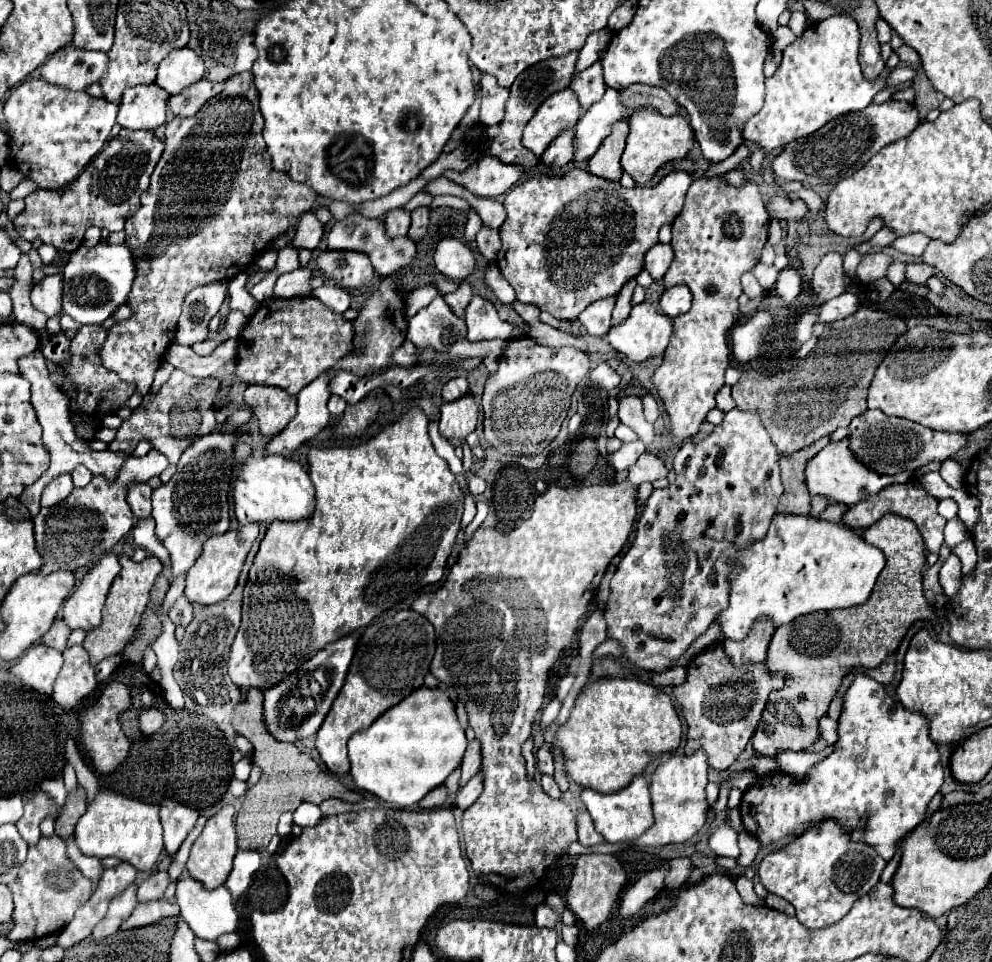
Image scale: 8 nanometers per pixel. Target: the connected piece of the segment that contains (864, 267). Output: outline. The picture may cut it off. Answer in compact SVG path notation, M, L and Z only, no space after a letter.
M868 253L862 257L856 273L858 273L858 279L880 279L880 277L886 277L886 267L892 263L892 257L884 255L884 253Z

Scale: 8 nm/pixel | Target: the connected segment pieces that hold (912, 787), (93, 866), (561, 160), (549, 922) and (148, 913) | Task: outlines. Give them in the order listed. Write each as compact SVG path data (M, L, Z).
M856 673L852 685L848 687L848 691L844 693L842 697L842 713L840 713L840 719L838 719L838 741L834 743L834 749L828 757L824 757L822 761L814 763L812 769L808 771L808 775L804 779L796 779L788 773L772 773L772 775L766 775L766 777L760 777L742 797L742 803L740 803L740 815L742 815L742 823L744 823L744 829L748 833L752 833L758 841L760 841L760 847L770 847L770 845L780 845L784 843L786 839L794 839L796 835L804 833L808 827L816 827L822 823L822 819L832 819L836 823L840 823L844 827L844 831L850 835L850 839L854 841L862 841L862 843L868 843L868 847L872 847L880 857L884 857L886 861L894 857L896 853L896 847L898 847L898 841L910 833L924 817L926 817L926 807L928 803L932 801L932 797L940 791L942 783L944 783L944 771L942 771L942 763L940 763L940 755L938 755L938 745L930 739L928 735L928 719L924 719L924 713L920 711L910 711L906 709L902 703L894 701L886 691L884 691L884 685L874 681L872 677L864 675L864 673Z
M72 837L68 839L68 857L80 867L80 871L84 871L84 875L88 875L88 877L102 877L102 873L104 873L102 861L96 859L96 857L80 855L80 851L76 851L76 847L72 843Z
M574 127L570 129L564 129L552 143L550 147L544 151L542 155L542 161L550 167L562 167L566 163L572 161L572 155L574 155L574 137L576 137L576 131Z
M540 905L536 909L536 925L538 927L554 927L556 921L558 921L558 915L548 905Z
M156 899L148 903L138 903L132 915L122 923L122 929L132 929L132 927L144 927L152 925L164 917L176 917L180 907L176 903L170 903L166 899Z

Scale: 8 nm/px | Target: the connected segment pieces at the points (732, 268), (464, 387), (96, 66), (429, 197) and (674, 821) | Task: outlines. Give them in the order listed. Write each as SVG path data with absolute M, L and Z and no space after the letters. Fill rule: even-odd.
M716 175L716 177L698 177L698 179L694 179L692 181L692 185L690 185L690 189L688 189L688 193L686 193L686 203L684 203L684 209L680 211L680 215L674 219L674 223L672 223L672 241L670 241L670 245L672 245L672 249L674 249L674 259L672 259L672 265L670 265L670 269L668 269L668 273L664 275L664 285L666 287L672 287L672 285L680 285L680 283L684 283L684 285L688 285L690 287L690 291L692 291L692 295L694 295L694 299L692 299L692 307L690 307L690 311L688 313L684 313L684 315L680 315L680 317L674 317L672 319L672 323L674 323L674 335L672 335L672 341L670 341L670 345L668 345L668 349L666 349L666 357L664 357L664 363L656 369L656 373L654 373L654 383L656 383L656 387L658 387L658 393L660 393L660 397L662 397L662 401L664 401L664 407L666 407L666 411L668 411L668 415L670 415L670 421L672 421L672 435L674 435L674 443L678 445L678 443L684 443L690 435L694 435L696 431L698 431L698 427L706 421L706 413L716 405L716 401L714 401L714 395L716 395L716 391L724 385L724 371L726 371L726 367L728 367L728 355L730 355L730 347L728 347L728 336L731 334L731 345L732 345L732 333L734 333L734 329L736 327L740 327L740 325L744 325L744 323L739 323L740 320L740 312L739 312L739 303L738 297L740 297L740 293L742 293L742 287L740 287L740 277L742 277L742 273L746 273L746 271L750 271L756 263L758 263L758 259L760 259L760 251L762 251L762 247L764 247L764 243L766 243L766 237L768 237L768 231L766 231L766 227L768 227L768 223L770 223L770 219L768 219L768 213L766 213L766 209L764 209L764 201L762 201L762 195L760 195L760 187L758 187L758 183L756 181L746 181L744 185L740 185L740 187L734 187L734 185L730 185L728 181L726 181L726 177L724 175Z
M454 377L442 385L442 397L444 397L444 401L454 401L460 395L464 395L464 391L468 391L468 389L470 389L470 385L468 385L466 377Z
M62 47L42 65L42 79L68 91L86 91L108 71L106 51Z
M420 191L404 209L406 211L412 211L412 209L416 209L418 205L432 205L432 201L436 199L436 195L432 195L432 193L426 193L426 191Z
M696 751L692 755L670 755L670 759L662 761L650 779L650 795L652 795L652 811L654 825L638 839L636 845L668 845L668 843L684 843L706 821L708 801L704 787L708 783L708 759L704 751Z

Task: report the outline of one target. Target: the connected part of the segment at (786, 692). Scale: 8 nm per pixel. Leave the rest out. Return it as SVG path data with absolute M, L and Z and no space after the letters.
M886 513L878 523L864 529L860 535L866 543L878 547L886 557L886 567L880 571L868 601L850 609L834 609L828 613L812 613L812 615L800 617L790 625L778 627L770 639L766 667L772 673L784 673L786 681L780 691L770 693L762 719L754 731L752 745L760 757L774 757L774 753L780 749L794 749L794 751L808 749L820 737L818 727L816 727L818 719L826 715L828 705L832 697L836 695L842 677L852 667L878 667L886 659L886 655L896 651L896 647L900 645L902 637L906 635L906 631L910 629L914 621L924 619L938 625L936 611L930 607L928 599L924 597L922 567L926 565L926 557L924 557L924 543L922 539L918 539L916 525L900 515Z

